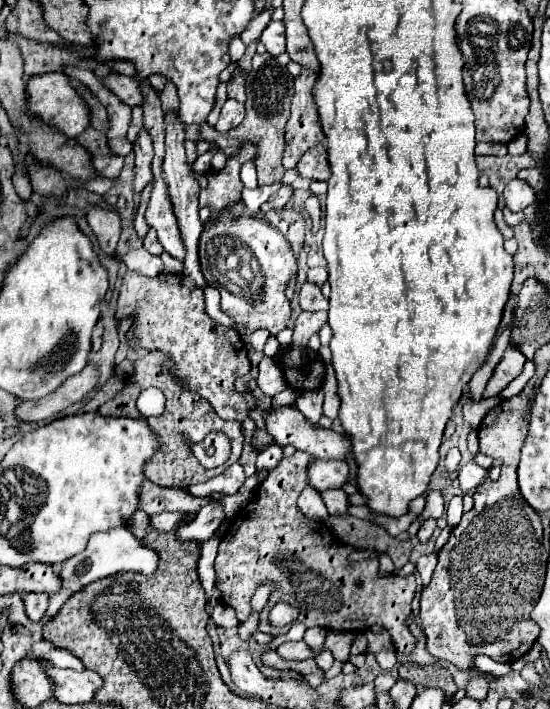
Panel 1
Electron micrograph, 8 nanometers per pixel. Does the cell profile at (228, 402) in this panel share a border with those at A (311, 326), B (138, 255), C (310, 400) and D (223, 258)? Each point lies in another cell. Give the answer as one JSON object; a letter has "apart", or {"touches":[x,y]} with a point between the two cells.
{"A":"apart","B":{"touches":[143,274]},"C":"apart","D":{"touches":[243,343]}}

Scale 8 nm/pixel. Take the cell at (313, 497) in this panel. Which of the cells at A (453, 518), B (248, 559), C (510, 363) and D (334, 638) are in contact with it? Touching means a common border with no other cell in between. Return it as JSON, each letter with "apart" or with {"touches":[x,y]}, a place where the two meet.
{"A":"apart","B":{"touches":[302,511]},"C":"apart","D":"apart"}

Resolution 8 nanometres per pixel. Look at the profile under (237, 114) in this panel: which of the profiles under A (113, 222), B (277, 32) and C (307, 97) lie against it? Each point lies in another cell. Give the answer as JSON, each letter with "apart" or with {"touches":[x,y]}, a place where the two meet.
{"A":"apart","B":"apart","C":"apart"}

